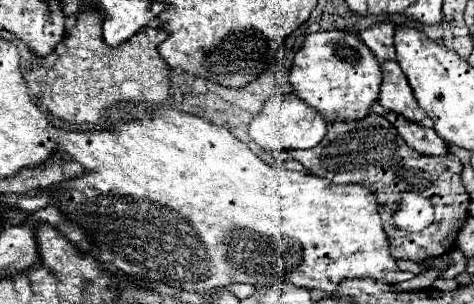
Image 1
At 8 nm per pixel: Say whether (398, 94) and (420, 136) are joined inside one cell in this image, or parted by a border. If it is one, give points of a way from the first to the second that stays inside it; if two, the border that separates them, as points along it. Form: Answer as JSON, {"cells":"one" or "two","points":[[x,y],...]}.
{"cells":"two","points":[[378,103],[383,109],[398,113],[401,117],[406,117],[407,121],[412,121],[423,127],[434,128]]}

